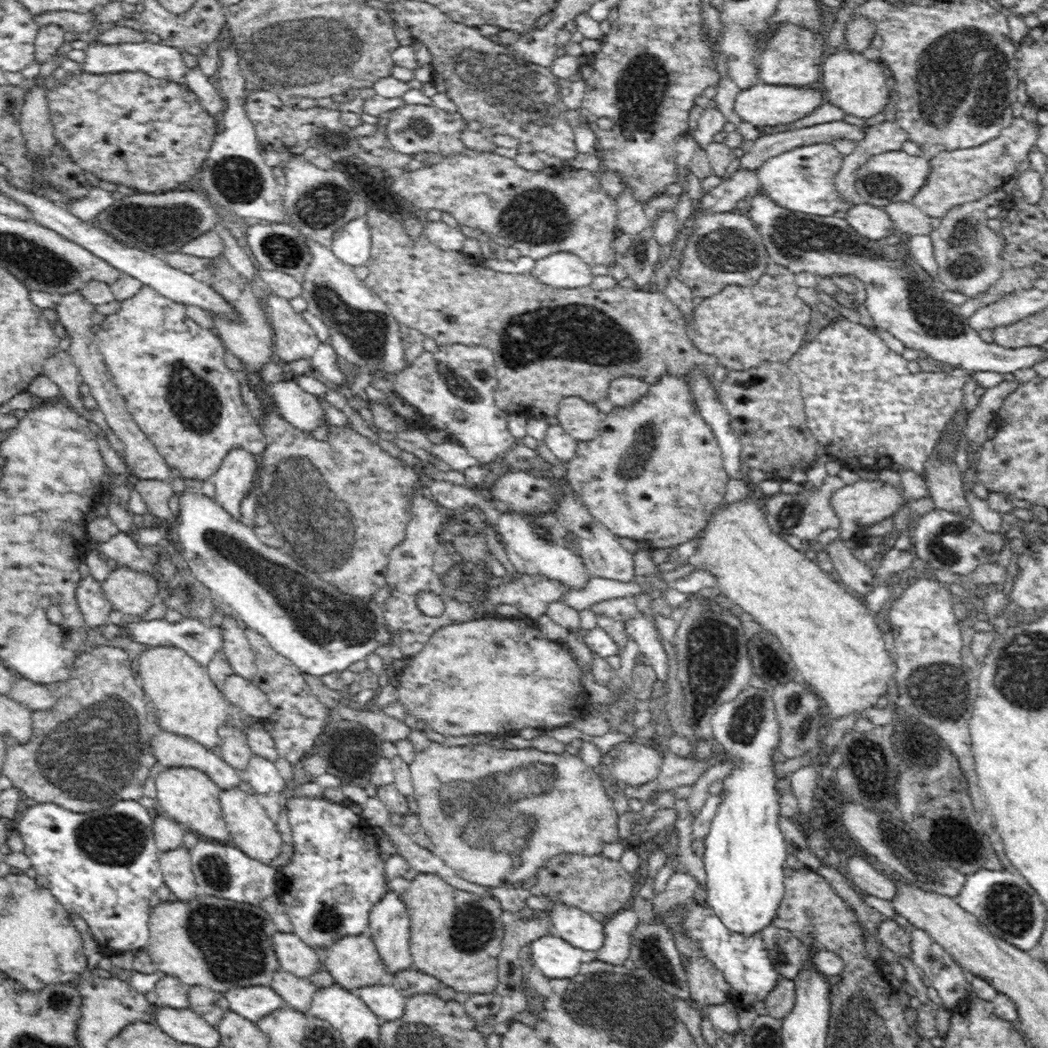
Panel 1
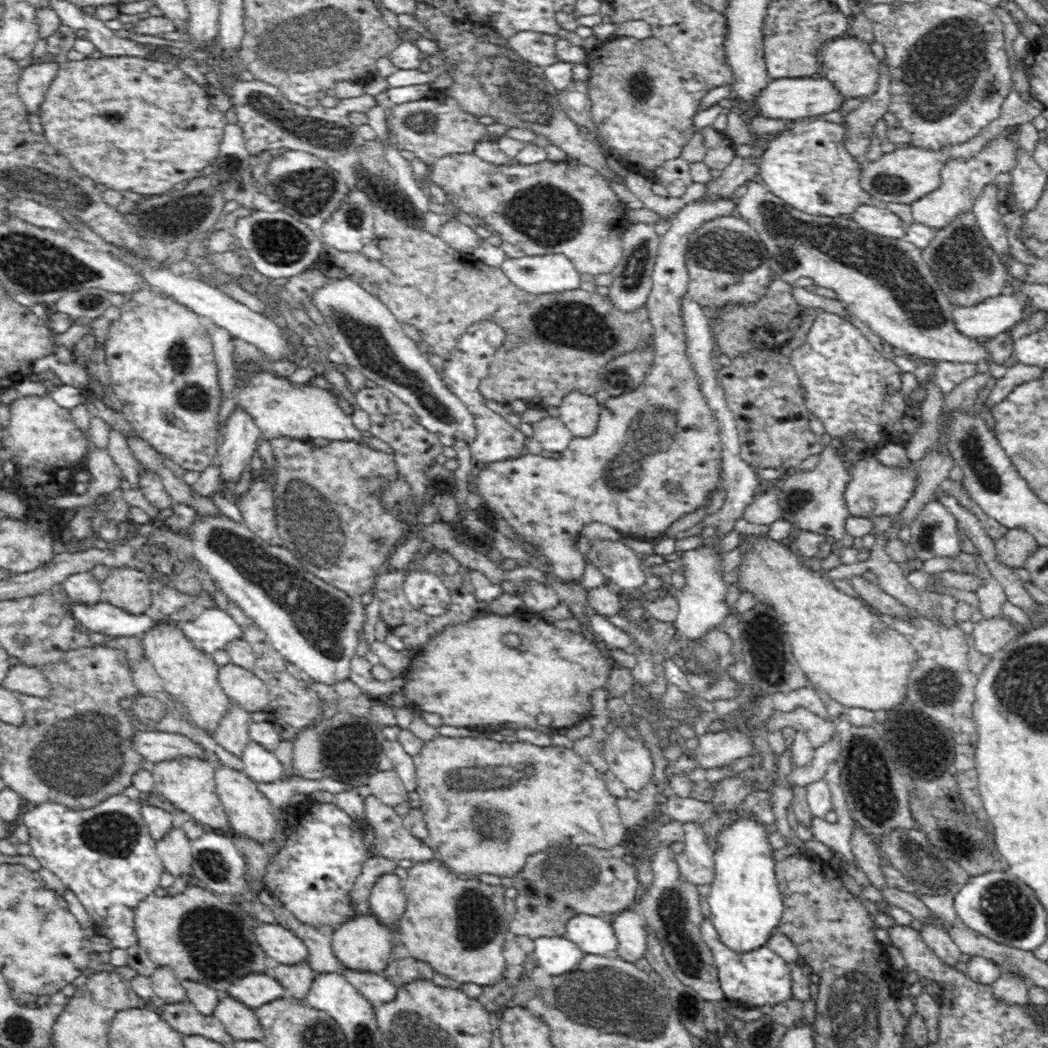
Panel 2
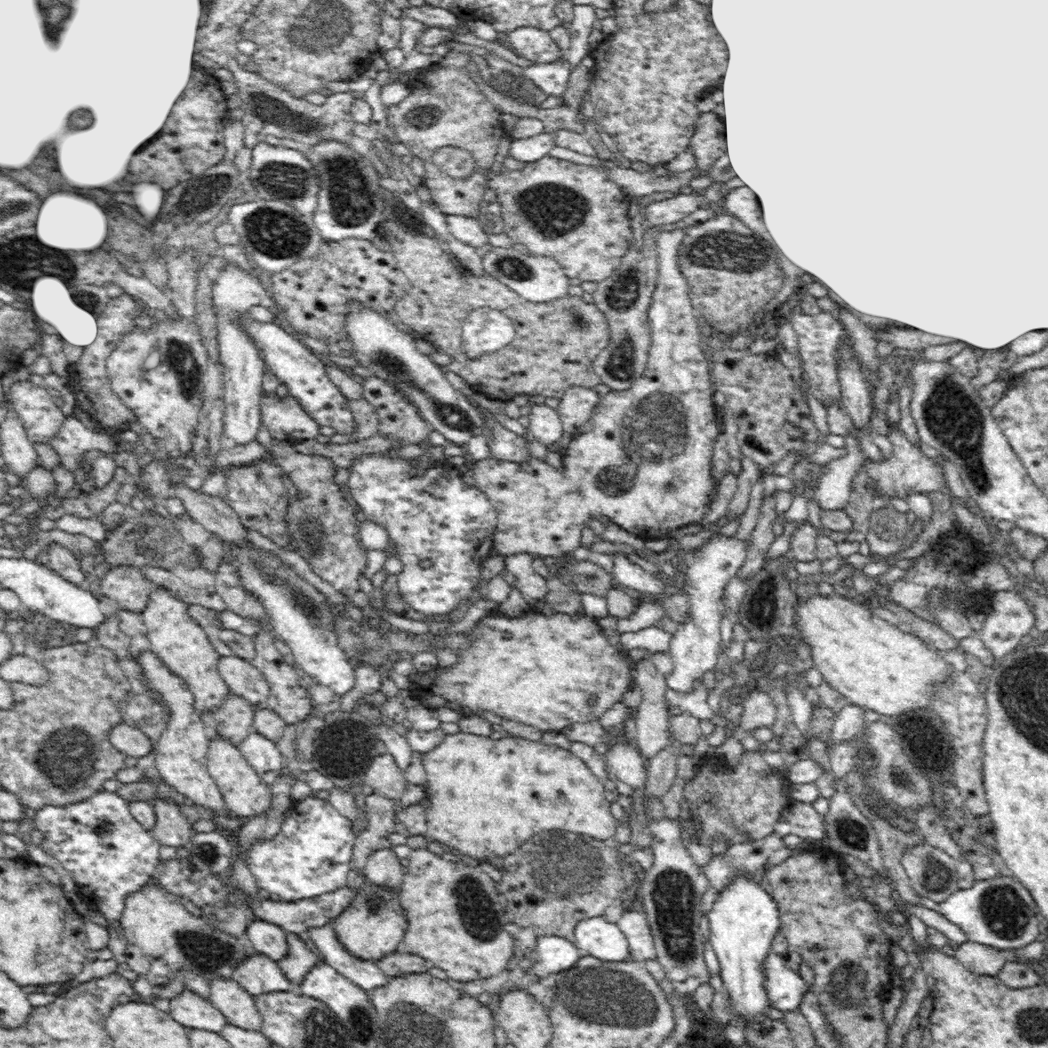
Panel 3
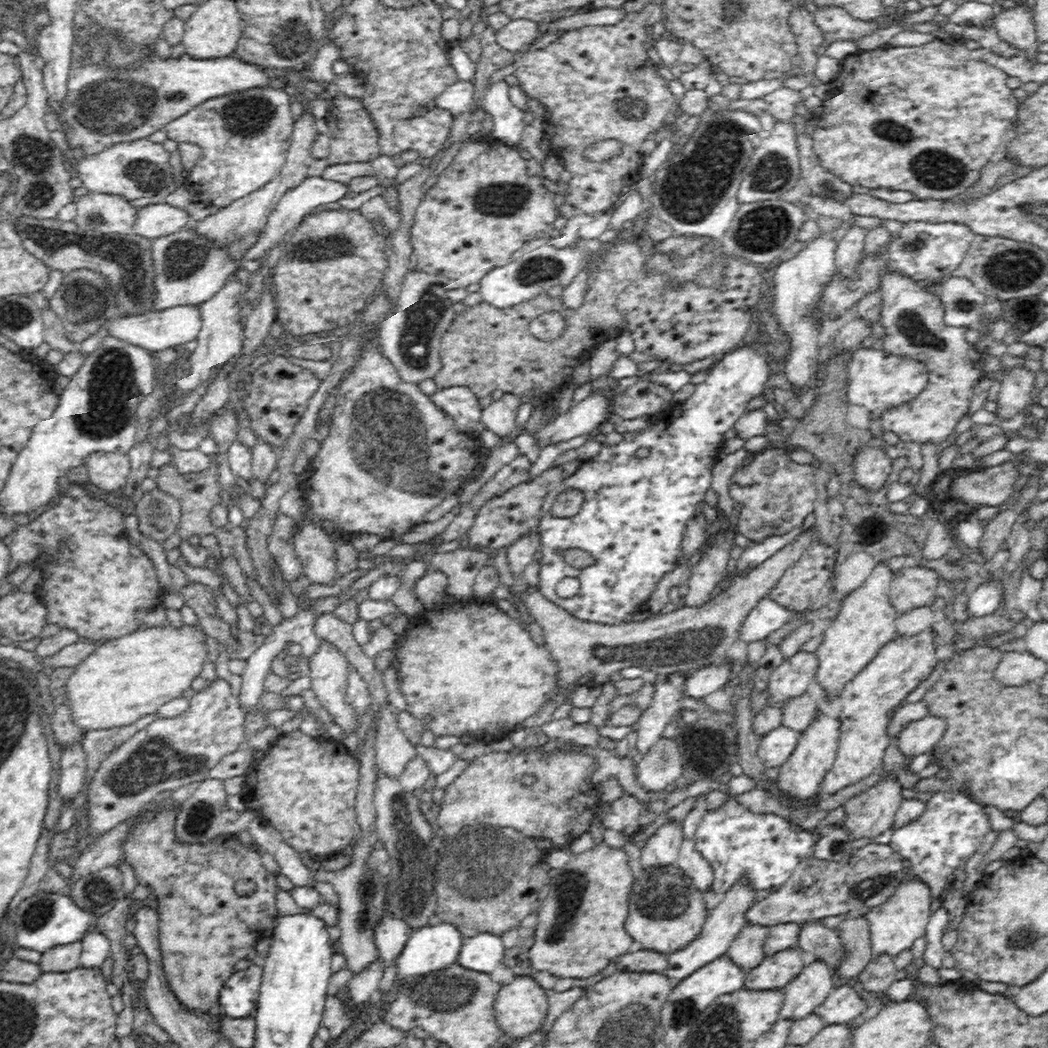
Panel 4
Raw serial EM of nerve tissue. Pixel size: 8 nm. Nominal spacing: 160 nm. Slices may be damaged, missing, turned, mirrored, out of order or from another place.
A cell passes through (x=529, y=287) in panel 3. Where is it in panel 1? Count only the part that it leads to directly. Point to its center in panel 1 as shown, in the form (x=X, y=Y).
(x=561, y=270)

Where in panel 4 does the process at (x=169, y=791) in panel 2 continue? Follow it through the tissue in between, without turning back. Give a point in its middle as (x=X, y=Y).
(x=867, y=700)

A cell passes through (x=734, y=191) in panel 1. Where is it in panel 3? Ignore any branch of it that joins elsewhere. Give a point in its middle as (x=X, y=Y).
(x=646, y=462)

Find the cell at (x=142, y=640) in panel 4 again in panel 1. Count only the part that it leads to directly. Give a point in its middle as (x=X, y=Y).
(x=834, y=641)

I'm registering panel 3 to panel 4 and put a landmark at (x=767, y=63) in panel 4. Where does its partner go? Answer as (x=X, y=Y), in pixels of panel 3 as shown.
(x=288, y=66)

